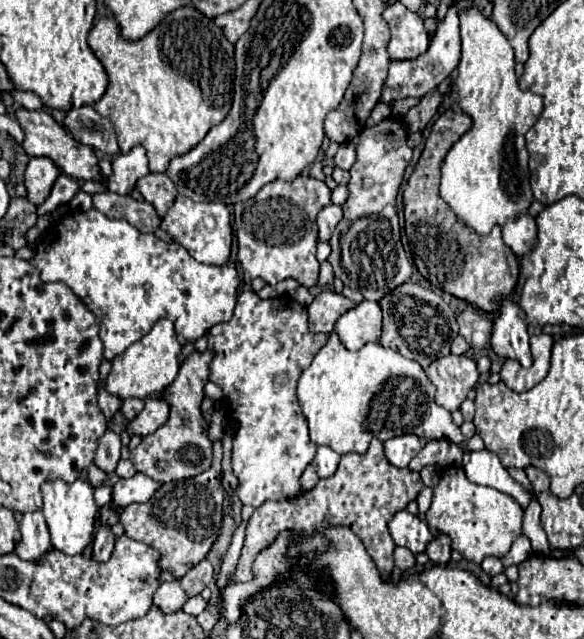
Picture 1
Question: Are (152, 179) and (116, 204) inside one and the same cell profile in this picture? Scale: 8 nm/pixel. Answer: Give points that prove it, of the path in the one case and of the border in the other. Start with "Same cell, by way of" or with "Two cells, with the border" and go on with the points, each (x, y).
Two cells, with the border (145, 201), (147, 201), (149, 204), (151, 204), (153, 208), (155, 208), (156, 213), (159, 215), (159, 218), (161, 219)

